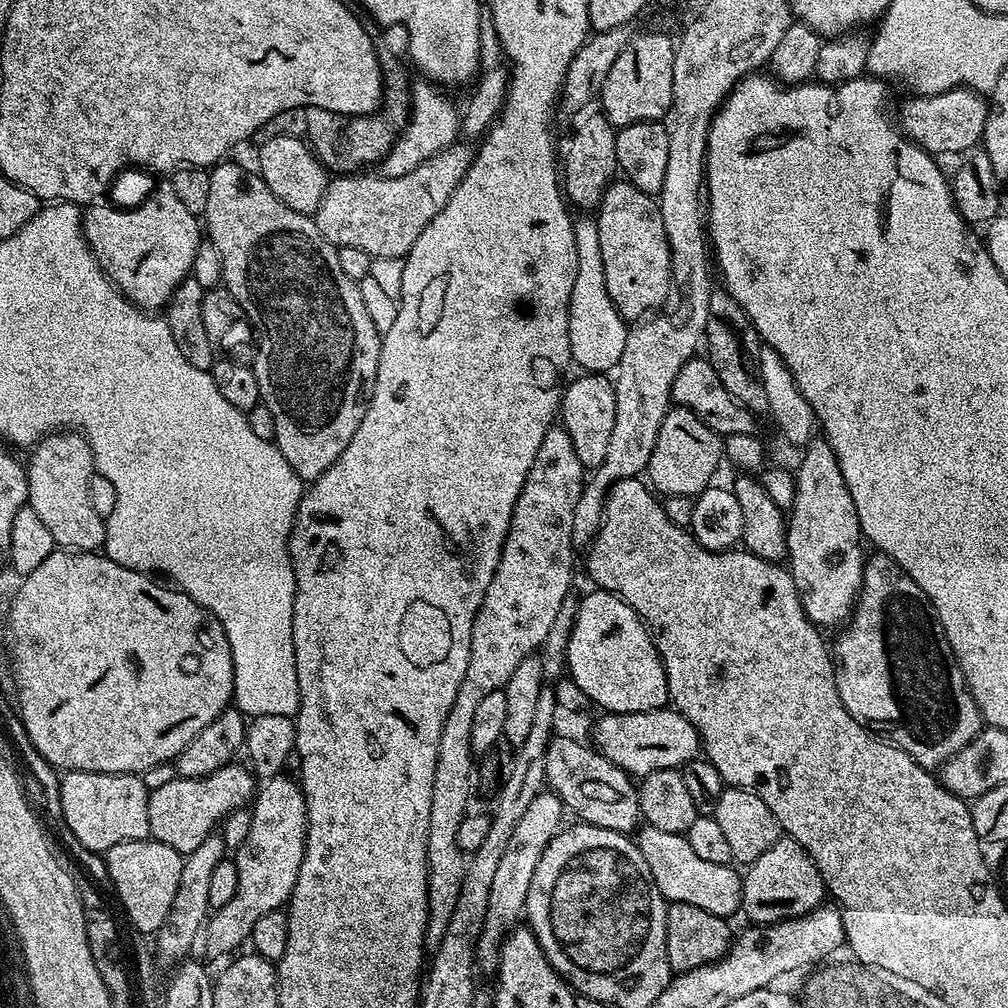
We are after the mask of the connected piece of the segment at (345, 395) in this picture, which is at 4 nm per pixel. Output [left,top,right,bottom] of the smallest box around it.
[202,162,382,482]

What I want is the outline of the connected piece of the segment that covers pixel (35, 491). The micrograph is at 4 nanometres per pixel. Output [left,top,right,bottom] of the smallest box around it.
[26,430,105,552]

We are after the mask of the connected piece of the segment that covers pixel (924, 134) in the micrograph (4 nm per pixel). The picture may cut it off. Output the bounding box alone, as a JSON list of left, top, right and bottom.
[898,88,989,154]

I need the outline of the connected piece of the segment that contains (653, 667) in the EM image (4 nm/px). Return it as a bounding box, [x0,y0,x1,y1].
[566,590,670,714]

